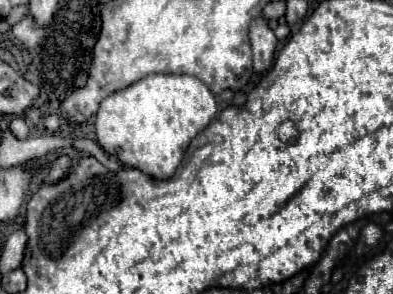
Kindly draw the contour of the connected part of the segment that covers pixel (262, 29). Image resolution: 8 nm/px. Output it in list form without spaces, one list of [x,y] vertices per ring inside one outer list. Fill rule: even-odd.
[[[265,18],[253,20],[249,28],[249,38],[251,38],[251,52],[253,52],[253,70],[255,72],[269,70],[277,48],[277,38],[273,30],[267,26]]]

